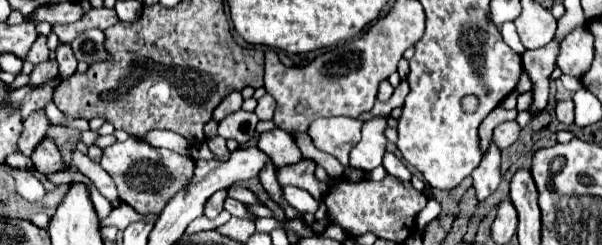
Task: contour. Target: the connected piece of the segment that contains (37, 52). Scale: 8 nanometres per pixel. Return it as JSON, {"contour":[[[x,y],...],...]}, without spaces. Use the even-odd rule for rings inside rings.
{"contour":[[[38,34],[38,38],[36,38],[36,42],[32,44],[26,60],[32,62],[32,64],[40,64],[40,62],[44,62],[48,56],[50,56],[50,48],[46,46],[46,36],[44,36],[44,34]]]}

